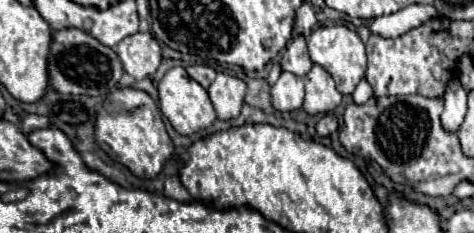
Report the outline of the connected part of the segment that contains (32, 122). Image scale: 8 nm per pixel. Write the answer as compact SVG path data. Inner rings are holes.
M27 114L27 116L23 118L21 130L23 130L25 134L31 134L33 130L39 130L39 128L47 128L47 126L51 126L47 116L39 116L39 114Z

